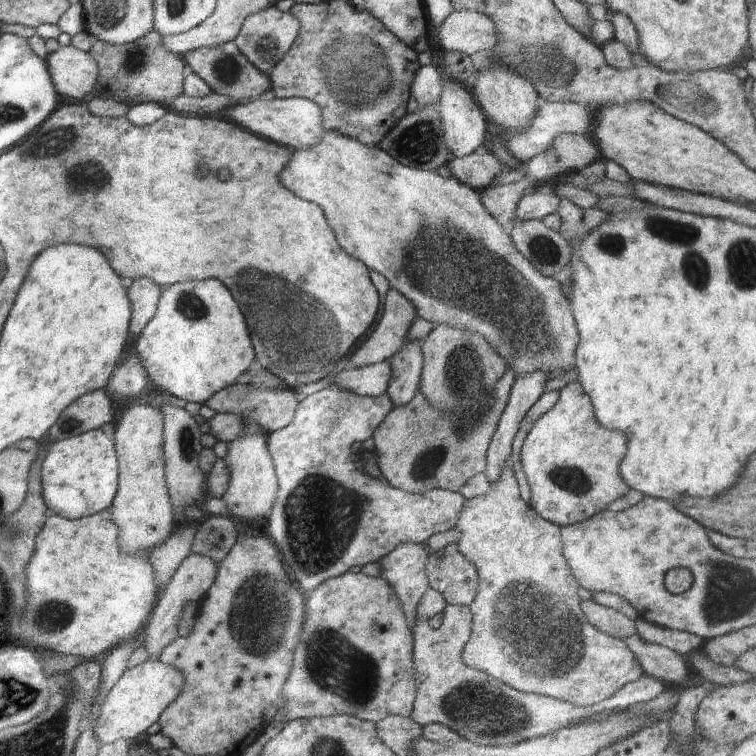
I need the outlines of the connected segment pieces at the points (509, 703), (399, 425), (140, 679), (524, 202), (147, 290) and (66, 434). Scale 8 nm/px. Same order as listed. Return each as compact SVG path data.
M448 605L442 612L442 624L437 628L432 628L429 622L420 616L415 610L415 614L408 614L413 620L413 665L415 666L415 684L417 693L413 702L412 720L424 726L430 723L440 723L449 726L462 738L468 739L477 745L512 746L522 741L527 741L536 737L553 733L566 727L578 725L586 721L589 717L620 711L636 703L645 703L661 694L664 689L668 689L665 682L661 682L654 677L642 675L638 680L625 684L612 696L600 701L596 705L578 706L574 703L563 701L554 697L534 693L524 693L504 684L501 680L494 678L491 674L480 669L468 666L462 658L464 645L471 635L472 613L468 607L462 605Z
M507 366L504 376L496 383L494 402L482 410L442 411L431 407L420 391L408 404L393 408L372 435L381 476L392 486L409 493L424 494L432 489L458 492L469 479L486 468L488 445L505 409L515 376Z
M148 658L142 664L126 669L101 706L100 718L95 726L101 744L110 744L118 739L132 743L159 720L166 707L180 694L184 683L182 671L158 659Z
M540 189L524 192L516 205L515 218L520 221L542 220L545 216L557 212L560 201L556 193L542 192Z
M138 277L127 288L131 302L132 316L129 324L130 334L140 334L146 324L156 314L162 288L151 278Z
M104 389L82 395L71 402L50 428L52 438L69 439L83 432L100 429L114 418L114 400Z

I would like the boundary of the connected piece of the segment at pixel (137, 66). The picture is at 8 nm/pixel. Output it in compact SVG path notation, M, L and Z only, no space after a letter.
M152 29L137 41L123 45L103 43L98 40L89 50L99 68L97 85L88 99L108 97L118 101L142 96L146 100L163 103L183 94L185 61L173 55L162 42L159 32Z

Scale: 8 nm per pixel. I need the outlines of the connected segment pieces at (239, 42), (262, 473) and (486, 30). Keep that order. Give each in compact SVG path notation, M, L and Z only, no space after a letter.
M271 4L268 8L246 17L233 43L259 71L269 74L297 39L300 27L298 19L295 19L290 11L280 11L274 4Z
M251 419L245 420L245 432L228 446L226 464L229 468L229 485L227 491L221 496L228 504L232 518L250 519L260 517L268 518L277 499L277 476L267 449L267 433Z
M452 11L439 26L438 36L448 50L474 57L499 44L497 28L489 16L478 11Z

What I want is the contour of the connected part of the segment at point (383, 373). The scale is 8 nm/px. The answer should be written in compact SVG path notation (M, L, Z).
M387 361L365 367L345 364L331 383L354 394L379 397L387 392L391 375L391 365Z

